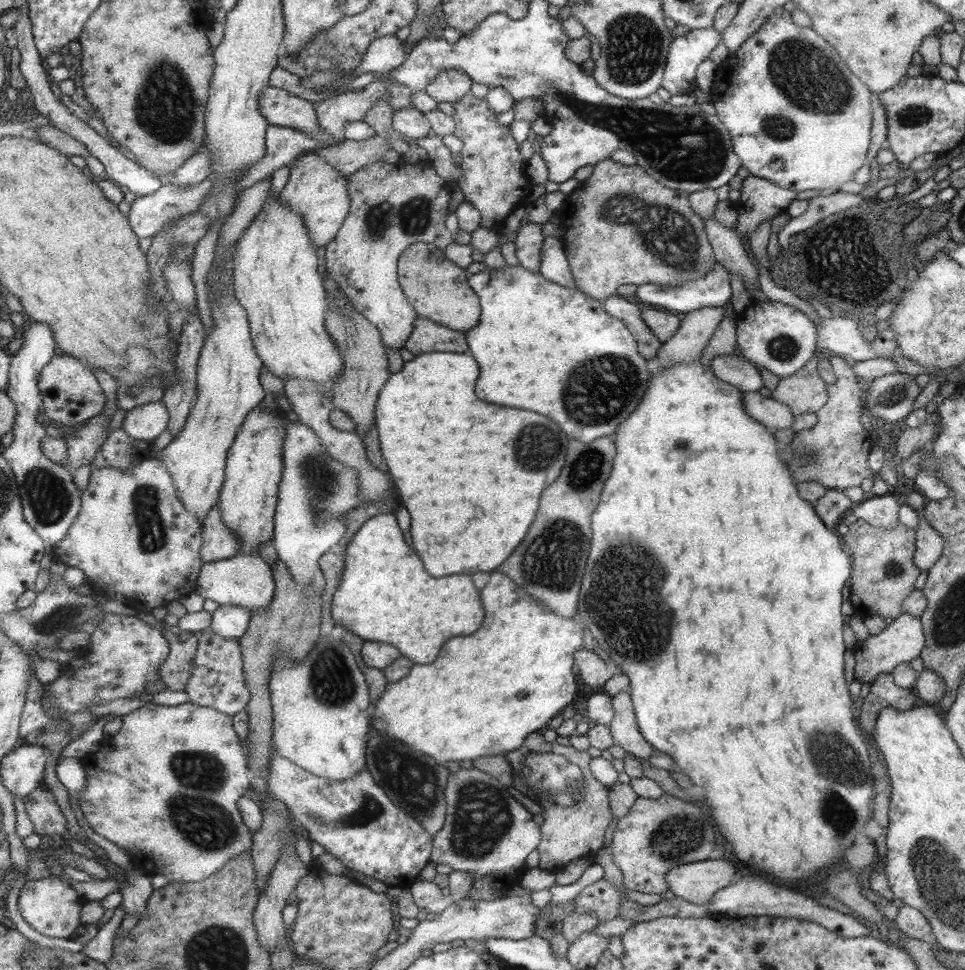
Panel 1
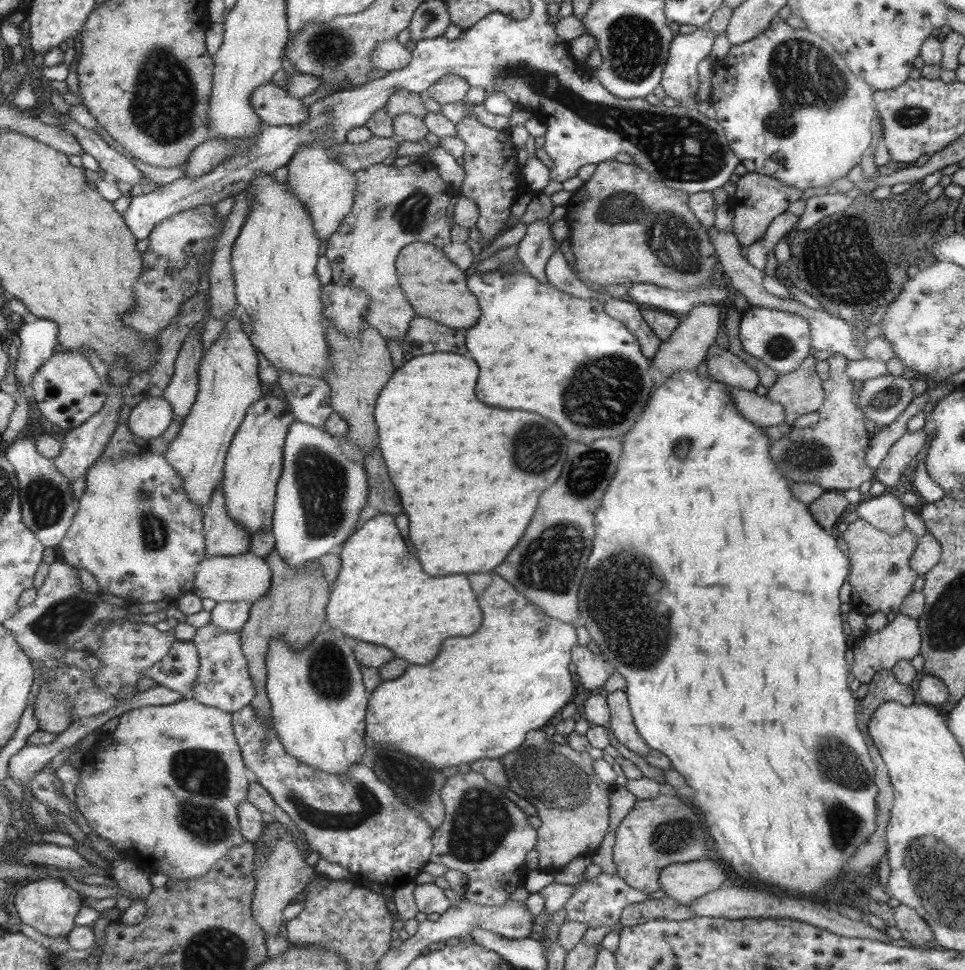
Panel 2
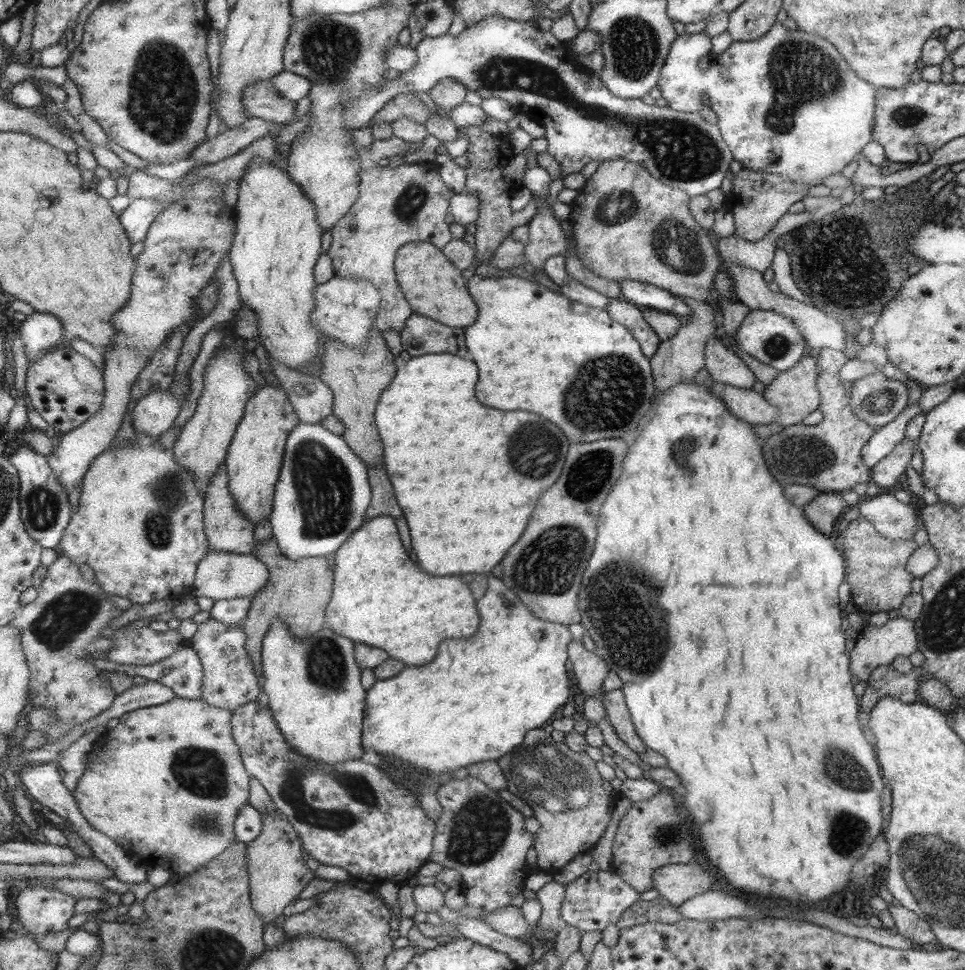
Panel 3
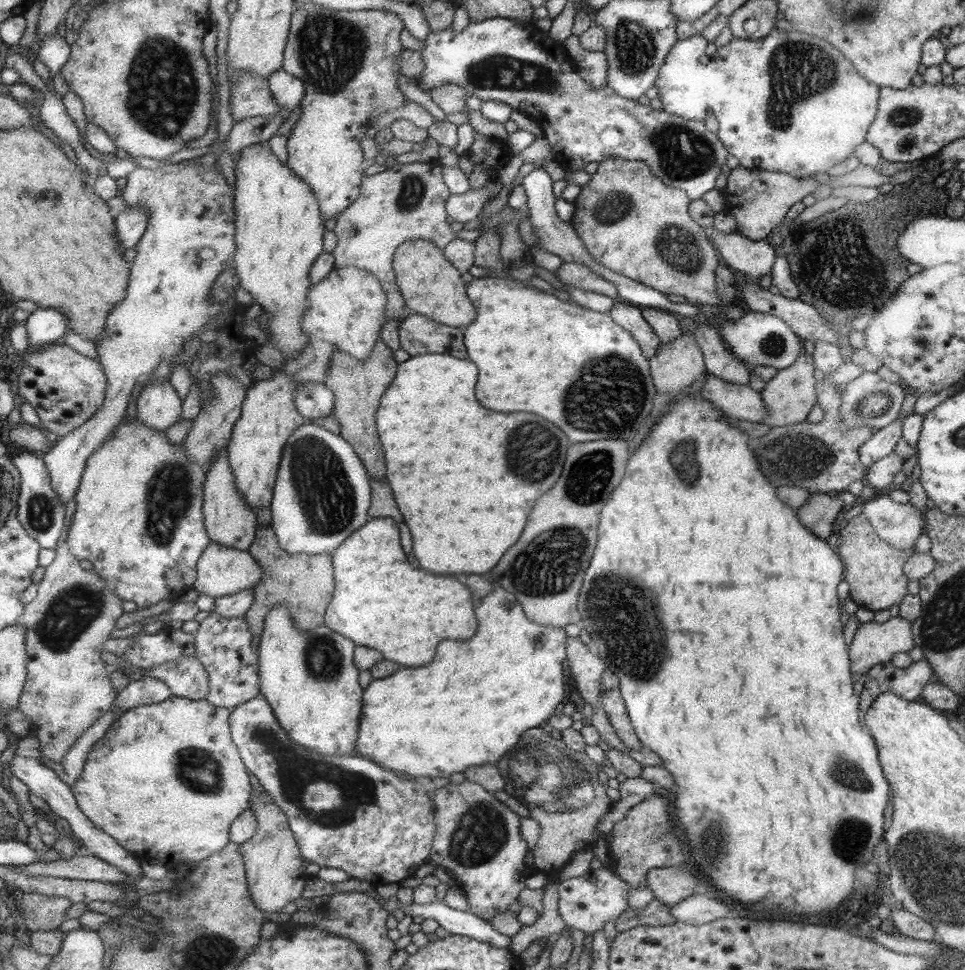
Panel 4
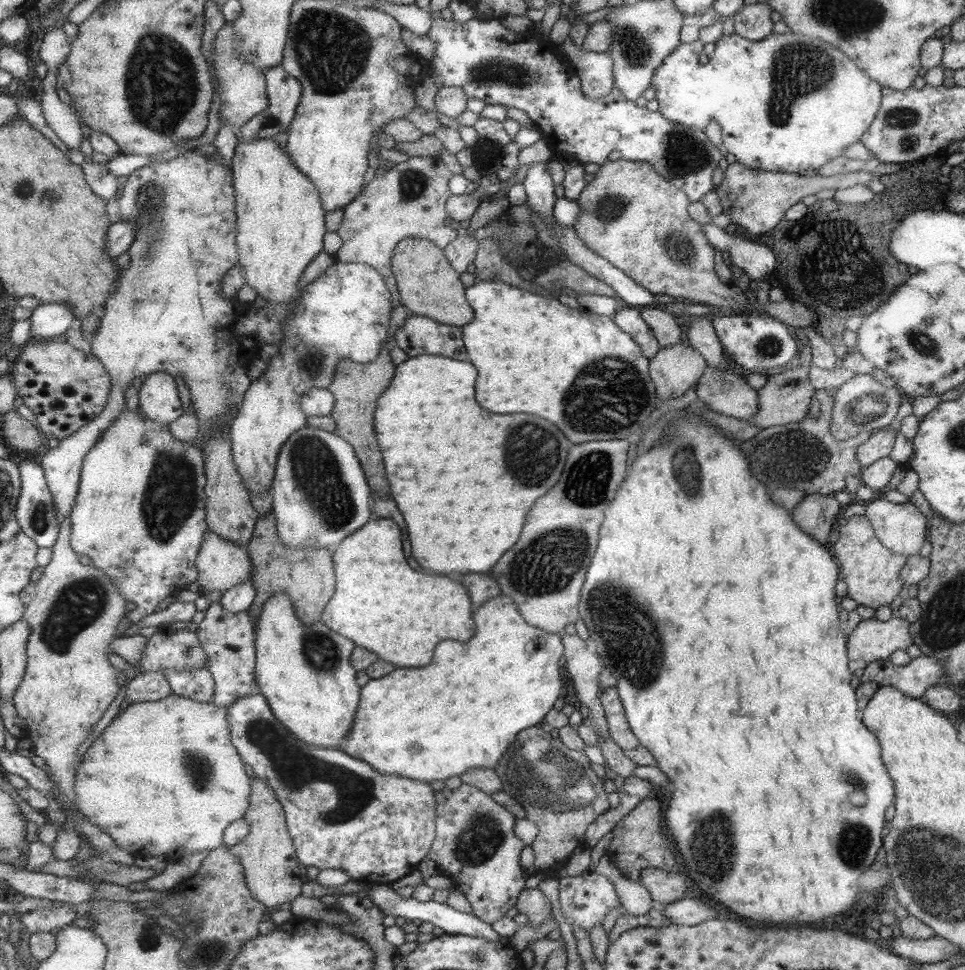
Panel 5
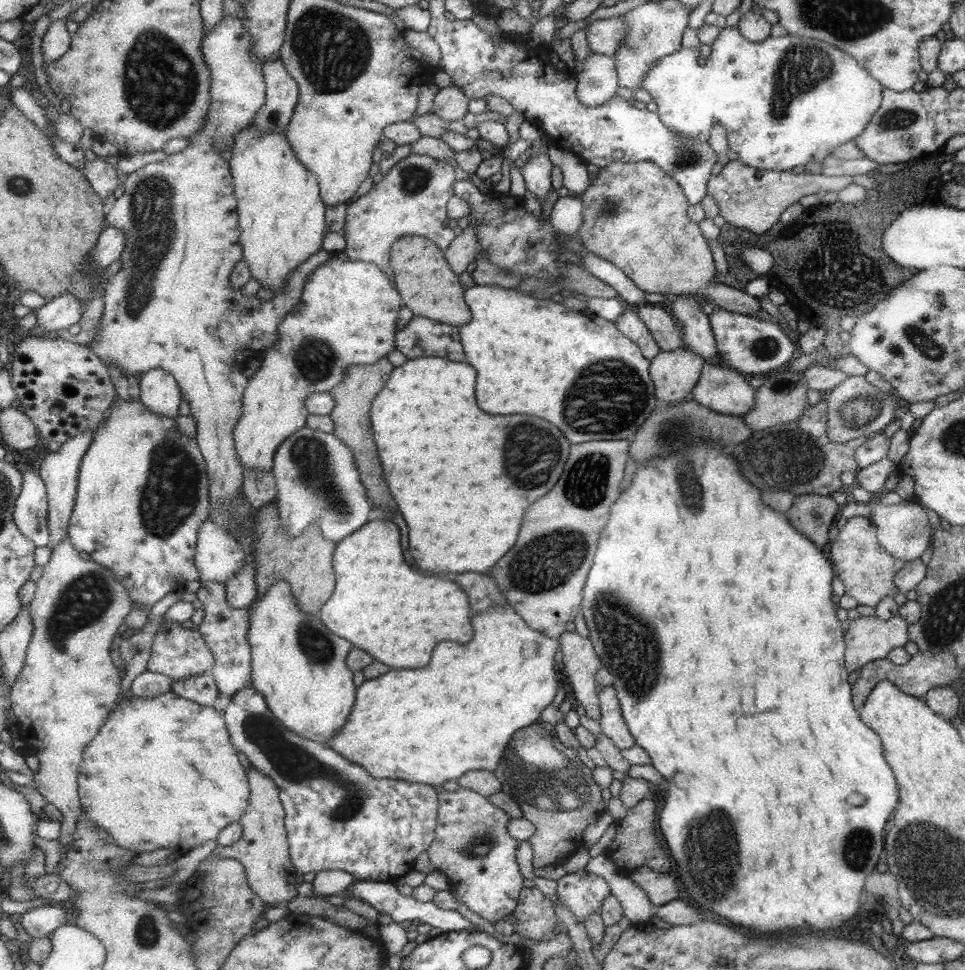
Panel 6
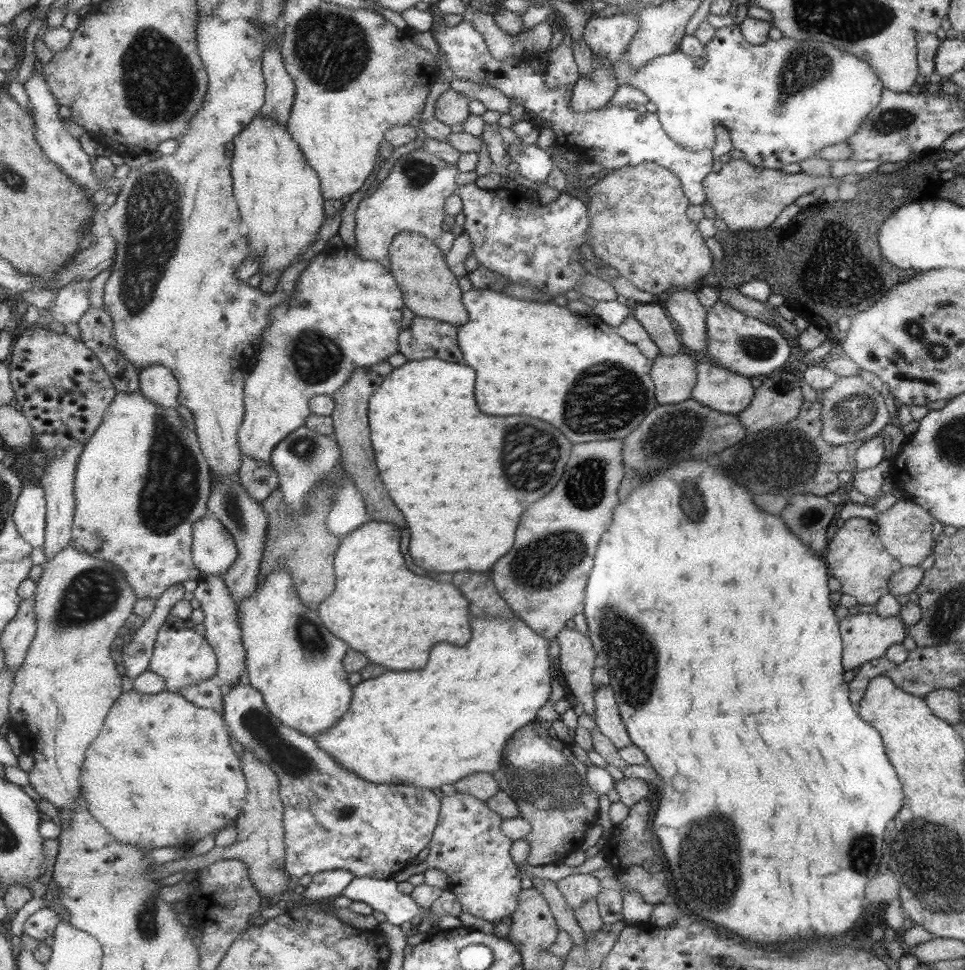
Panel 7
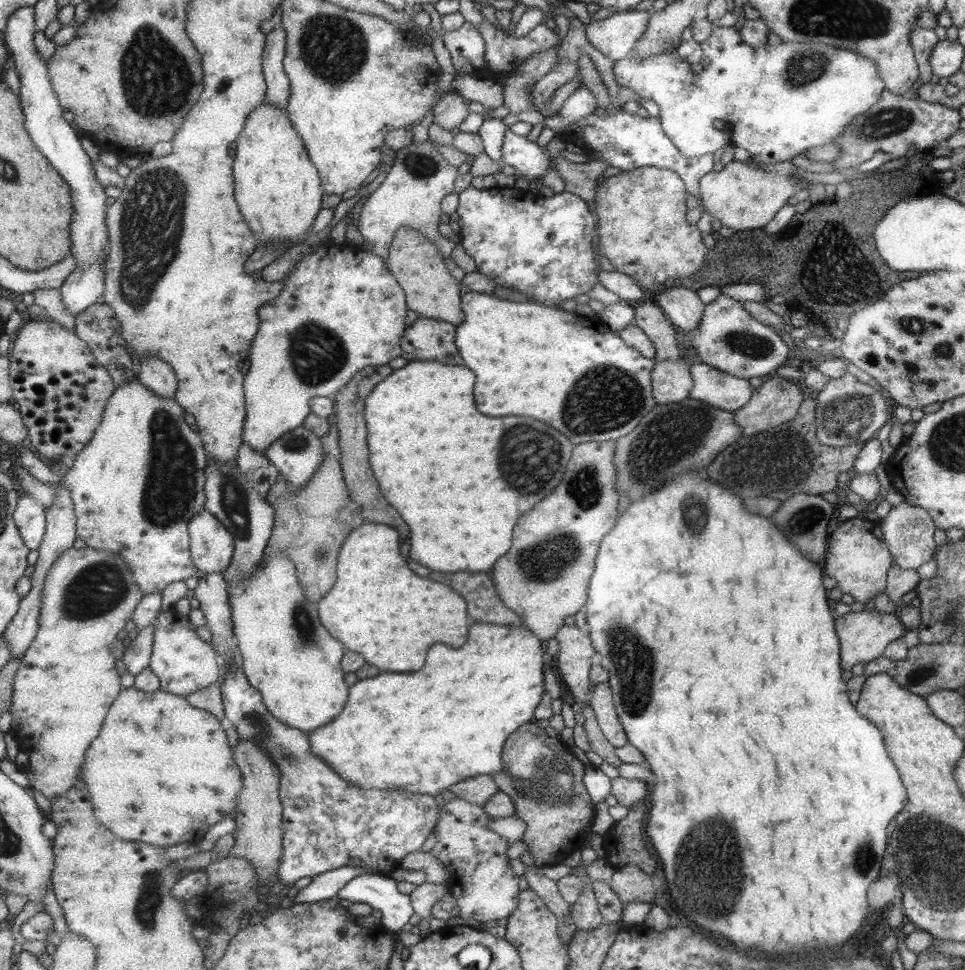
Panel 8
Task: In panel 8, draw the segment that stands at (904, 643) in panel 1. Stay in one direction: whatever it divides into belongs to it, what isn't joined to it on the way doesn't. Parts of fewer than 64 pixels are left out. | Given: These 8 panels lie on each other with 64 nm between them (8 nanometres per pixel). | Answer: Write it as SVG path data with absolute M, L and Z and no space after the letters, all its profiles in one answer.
M875 608L871 611L849 612L839 616L836 618L835 627L841 645L841 670L846 673L858 662L866 663L881 657L885 646L905 633L903 624L895 614L878 612Z

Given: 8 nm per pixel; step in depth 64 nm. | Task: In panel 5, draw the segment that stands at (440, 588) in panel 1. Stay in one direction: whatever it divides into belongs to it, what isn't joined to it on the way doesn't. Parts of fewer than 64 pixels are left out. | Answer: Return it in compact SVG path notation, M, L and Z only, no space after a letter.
M372 517L355 533L345 537L337 548L332 549L332 568L335 572L335 592L320 615L320 621L329 630L337 630L338 635L357 642L357 646L369 652L375 652L382 661L395 665L397 669L427 666L437 642L467 642L476 630L465 588L457 582L451 582L449 578L425 576L411 570L401 554L399 528L391 520Z

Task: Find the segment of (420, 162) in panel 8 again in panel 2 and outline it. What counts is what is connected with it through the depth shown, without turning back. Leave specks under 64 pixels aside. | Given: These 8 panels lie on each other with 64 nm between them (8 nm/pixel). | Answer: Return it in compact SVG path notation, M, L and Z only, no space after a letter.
M421 159L421 164L410 162L403 167L393 167L375 163L364 169L354 171L356 176L356 198L352 209L336 232L327 239L324 256L331 268L331 281L341 282L347 286L357 286L369 294L368 316L369 326L384 337L384 340L401 340L409 328L409 320L415 316L411 304L401 290L399 279L396 277L396 256L409 243L423 241L435 247L443 248L449 244L449 226L445 208L453 196L444 179L435 174L435 168L429 164L429 159Z

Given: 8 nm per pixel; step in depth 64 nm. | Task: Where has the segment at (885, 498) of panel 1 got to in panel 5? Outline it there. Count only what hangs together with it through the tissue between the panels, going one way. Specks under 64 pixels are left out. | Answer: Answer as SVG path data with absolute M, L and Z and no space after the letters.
M875 499L865 505L865 518L875 530L875 538L893 554L915 556L928 537L929 520L917 507Z

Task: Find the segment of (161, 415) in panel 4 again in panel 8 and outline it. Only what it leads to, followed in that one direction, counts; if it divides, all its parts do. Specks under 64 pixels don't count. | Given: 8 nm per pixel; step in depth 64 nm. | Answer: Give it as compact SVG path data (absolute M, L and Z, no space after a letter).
M144 357L139 360L137 379L161 398L172 398L178 387L175 371L164 359Z

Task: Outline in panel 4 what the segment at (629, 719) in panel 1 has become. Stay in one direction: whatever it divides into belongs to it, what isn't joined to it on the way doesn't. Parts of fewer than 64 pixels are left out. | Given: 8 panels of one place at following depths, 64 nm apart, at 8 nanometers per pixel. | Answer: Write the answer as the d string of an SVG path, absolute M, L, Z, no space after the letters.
M618 688L605 691L600 696L600 702L608 721L616 731L617 738L620 738L628 749L639 750L643 743L636 737L631 722L629 722L628 709L624 705L624 699L621 698Z

